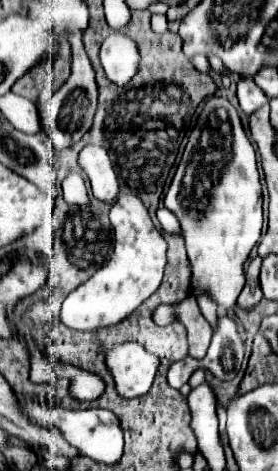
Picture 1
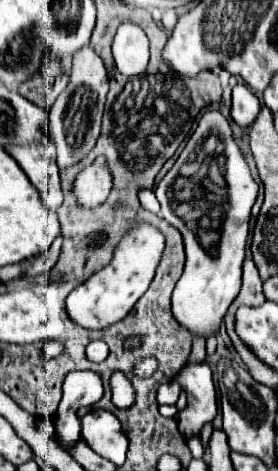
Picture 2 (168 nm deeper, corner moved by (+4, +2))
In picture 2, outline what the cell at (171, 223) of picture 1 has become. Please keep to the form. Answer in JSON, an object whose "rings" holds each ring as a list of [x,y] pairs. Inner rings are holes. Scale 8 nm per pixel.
{"rings":[[[141,187],[141,191],[139,191],[139,201],[141,201],[141,205],[145,207],[146,210],[158,214],[160,211],[160,205],[155,197],[155,193],[153,193],[153,189],[147,189],[147,187]]]}

